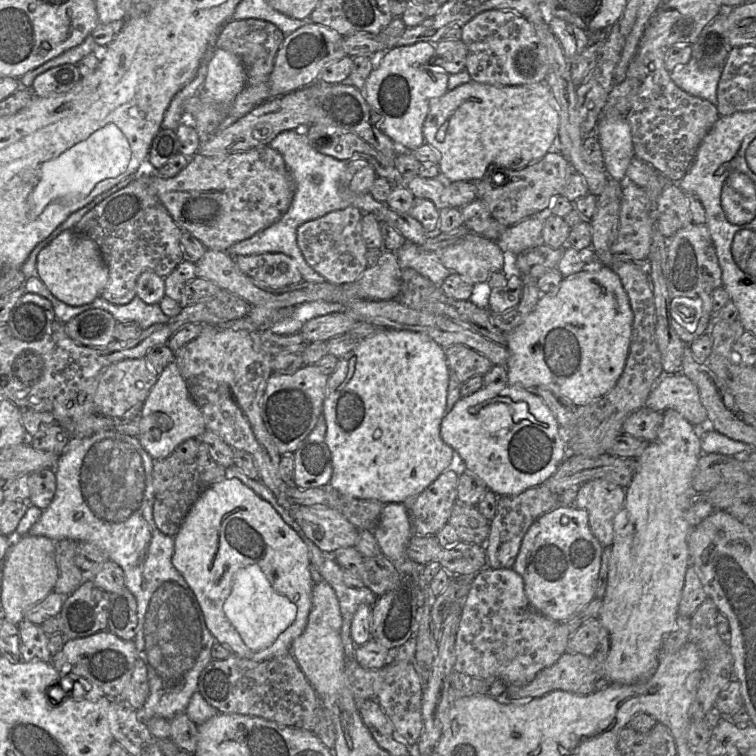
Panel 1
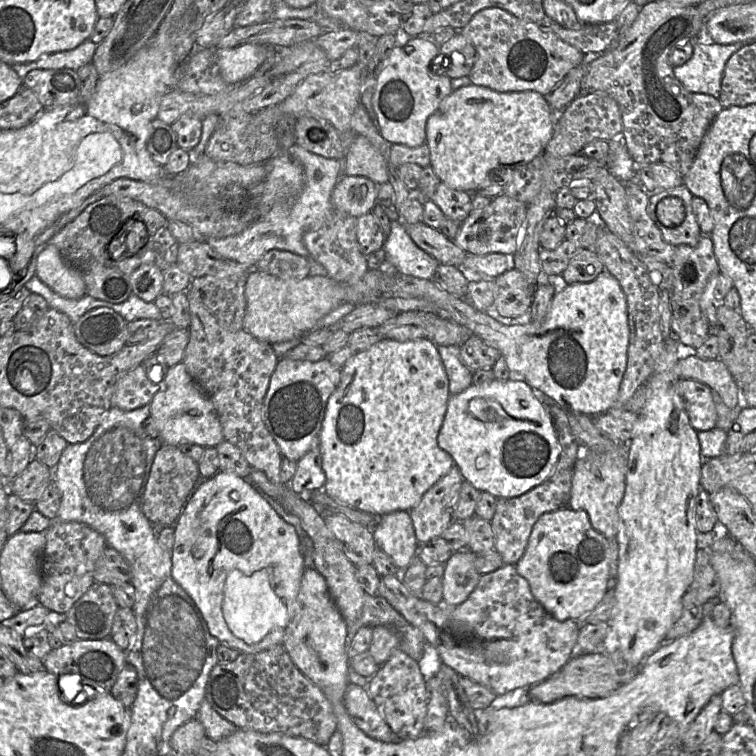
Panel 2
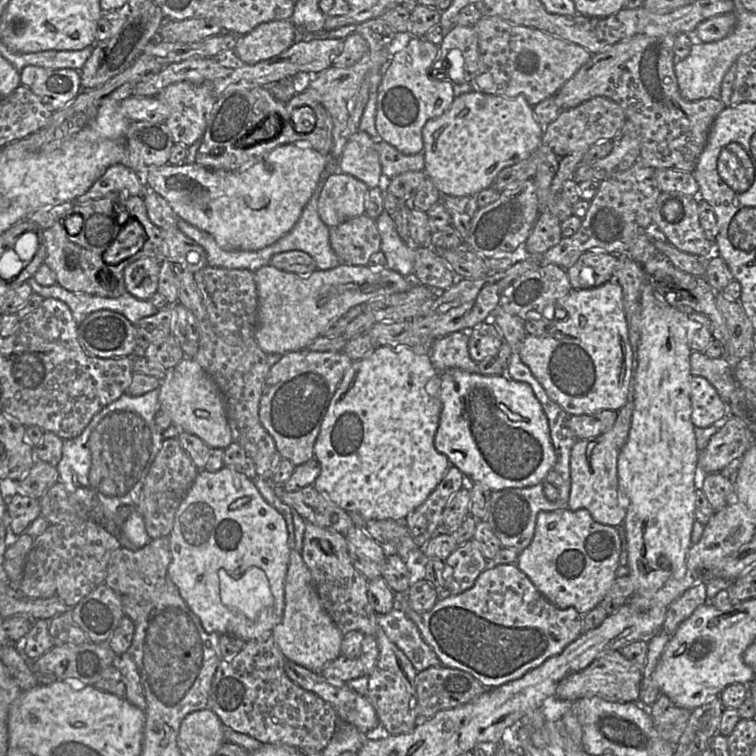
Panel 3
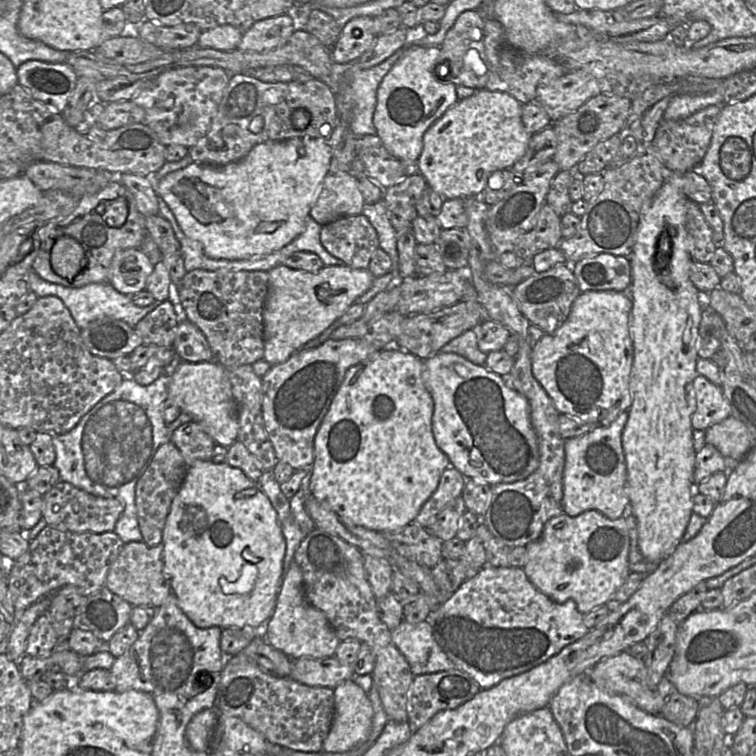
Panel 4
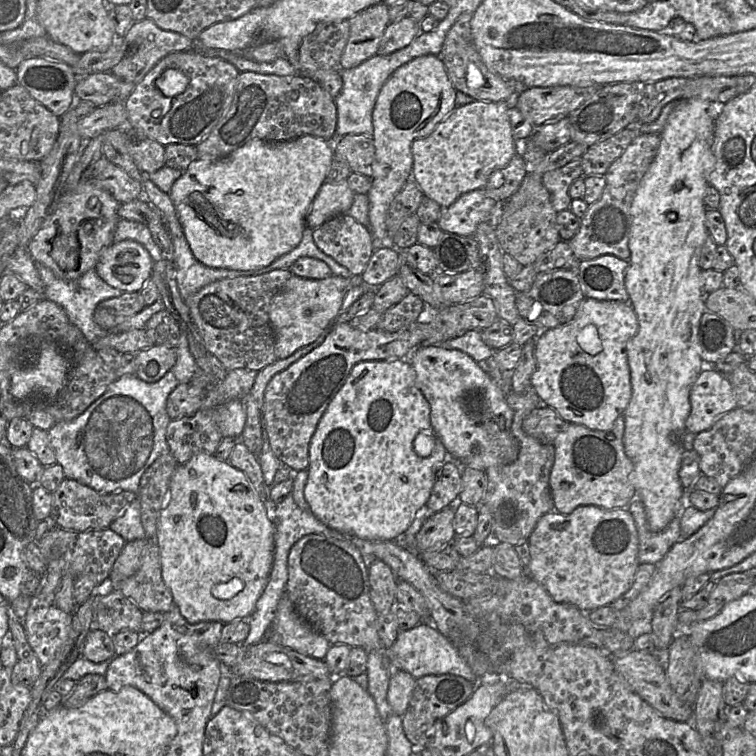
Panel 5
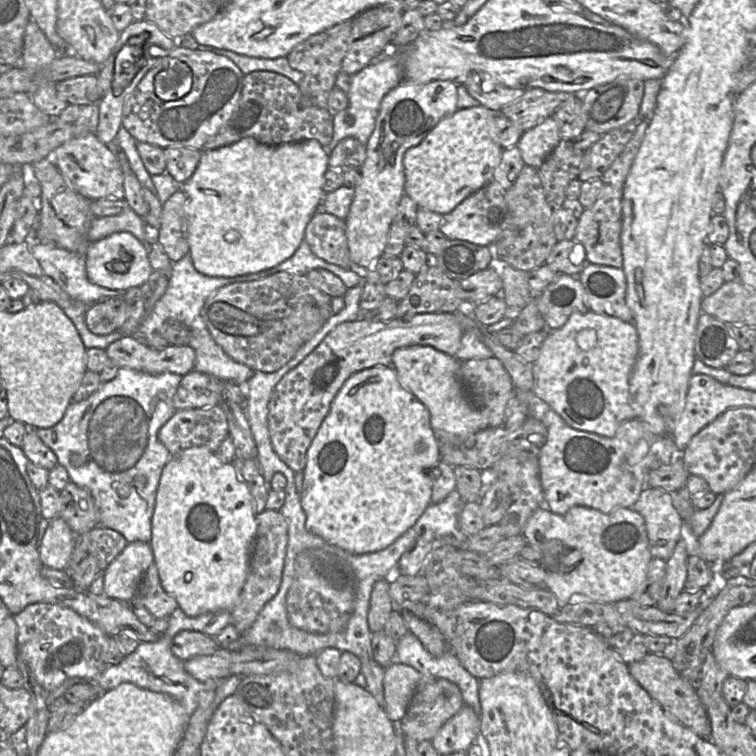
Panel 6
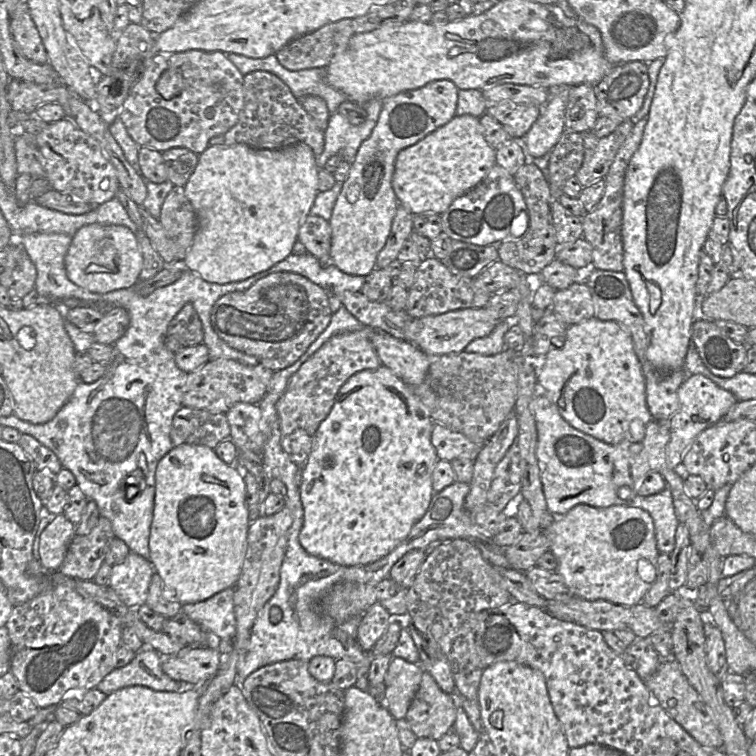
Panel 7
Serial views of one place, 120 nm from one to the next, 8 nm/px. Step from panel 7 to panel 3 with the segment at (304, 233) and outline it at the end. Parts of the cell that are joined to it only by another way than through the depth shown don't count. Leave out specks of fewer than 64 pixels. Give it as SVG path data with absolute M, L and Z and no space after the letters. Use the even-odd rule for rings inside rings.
M364 213L330 228L329 242L335 254L340 258L341 263L366 266L371 255L380 251L381 236L376 220Z

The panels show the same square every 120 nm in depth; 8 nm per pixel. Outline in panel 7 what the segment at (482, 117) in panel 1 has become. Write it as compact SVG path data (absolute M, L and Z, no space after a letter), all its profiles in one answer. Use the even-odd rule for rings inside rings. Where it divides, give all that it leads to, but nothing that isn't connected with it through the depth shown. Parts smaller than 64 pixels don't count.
M455 115L413 146L401 150L395 161L392 187L399 205L413 215L441 215L459 196L477 186L496 164L496 149L485 140L478 117Z

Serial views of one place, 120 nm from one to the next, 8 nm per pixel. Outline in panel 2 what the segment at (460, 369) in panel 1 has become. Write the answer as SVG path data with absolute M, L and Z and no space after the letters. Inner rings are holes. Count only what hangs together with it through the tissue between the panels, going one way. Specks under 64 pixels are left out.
M472 335L460 346L461 361L471 372L491 369L500 355L496 348L488 345L477 335Z

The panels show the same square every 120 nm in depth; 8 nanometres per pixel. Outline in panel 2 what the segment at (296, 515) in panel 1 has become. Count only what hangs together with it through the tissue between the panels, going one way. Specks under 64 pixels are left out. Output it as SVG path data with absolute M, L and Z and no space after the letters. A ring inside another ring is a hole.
M342 515L323 517L325 525L341 542L347 559L356 567L373 565L376 542L372 529L355 523Z

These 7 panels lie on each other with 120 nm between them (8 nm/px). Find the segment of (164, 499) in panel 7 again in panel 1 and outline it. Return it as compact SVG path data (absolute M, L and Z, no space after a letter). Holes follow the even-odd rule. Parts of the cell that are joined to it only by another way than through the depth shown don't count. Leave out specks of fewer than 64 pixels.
M225 478L224 480L217 482L213 485L211 485L209 488L207 488L196 500L196 502L192 505L190 510L188 511L186 517L184 518L178 532L173 537L174 538L174 552L172 555L172 564L173 566L179 571L179 573L183 576L193 593L195 594L197 601L199 603L199 606L202 610L202 613L204 615L205 623L208 628L208 630L211 632L213 637L215 638L216 642L226 646L232 651L232 654L236 654L239 657L249 659L252 661L264 661L269 660L275 657L279 657L282 655L286 655L290 653L290 648L293 643L293 641L299 637L305 630L307 626L308 617L312 608L312 589L314 583L312 581L311 575L310 575L310 558L309 558L309 551L307 546L303 543L299 535L295 530L293 530L289 525L287 525L281 516L276 512L276 510L272 507L270 503L268 503L266 500L262 499L260 496L258 496L251 488L243 484L239 479L237 478Z

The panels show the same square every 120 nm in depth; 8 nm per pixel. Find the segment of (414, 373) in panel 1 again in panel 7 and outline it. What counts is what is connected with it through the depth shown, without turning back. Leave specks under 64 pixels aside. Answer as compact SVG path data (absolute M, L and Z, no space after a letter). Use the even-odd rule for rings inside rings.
M388 367L363 370L348 379L340 388L334 405L327 418L320 424L314 437L311 453L302 468L300 498L304 509L304 524L300 532L301 546L314 556L329 560L342 566L358 566L374 563L394 550L410 533L412 527L426 513L433 497L432 472L438 460L436 450L431 443L434 422L429 410Z

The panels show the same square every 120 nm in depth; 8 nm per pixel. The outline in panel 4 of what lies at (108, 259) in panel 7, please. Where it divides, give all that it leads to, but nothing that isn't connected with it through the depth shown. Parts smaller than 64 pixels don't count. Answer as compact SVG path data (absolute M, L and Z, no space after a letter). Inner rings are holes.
M140 248L118 250L109 270L109 284L118 292L132 296L145 290L147 278L154 270L154 264Z

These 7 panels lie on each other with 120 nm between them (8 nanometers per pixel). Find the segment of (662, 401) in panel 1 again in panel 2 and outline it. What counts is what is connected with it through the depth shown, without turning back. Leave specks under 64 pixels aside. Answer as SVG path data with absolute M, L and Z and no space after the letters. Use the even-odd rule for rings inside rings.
M683 379L675 383L675 391L682 399L690 423L696 431L707 431L716 427L717 412L712 390L704 383Z

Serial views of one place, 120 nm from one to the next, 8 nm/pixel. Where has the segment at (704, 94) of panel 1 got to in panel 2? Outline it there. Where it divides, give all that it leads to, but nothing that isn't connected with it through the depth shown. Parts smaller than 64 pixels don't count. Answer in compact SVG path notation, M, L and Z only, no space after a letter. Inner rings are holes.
M747 43L734 44L695 44L692 57L683 65L674 67L675 77L682 83L684 88L693 93L703 93L715 98L720 97L721 82L728 59Z

